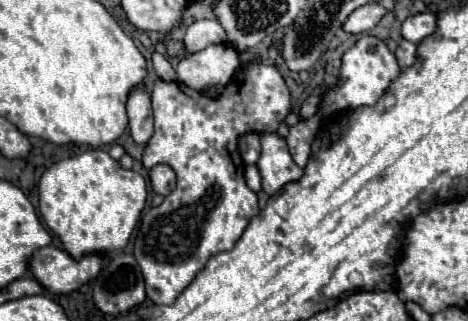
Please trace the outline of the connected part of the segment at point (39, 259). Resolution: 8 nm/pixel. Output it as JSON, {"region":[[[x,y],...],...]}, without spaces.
{"region":[[[54,245],[38,249],[28,261],[32,277],[50,295],[66,295],[82,287],[98,275],[98,269],[102,269],[102,265],[104,259],[98,255],[86,255],[76,261],[64,249],[58,249]]]}

